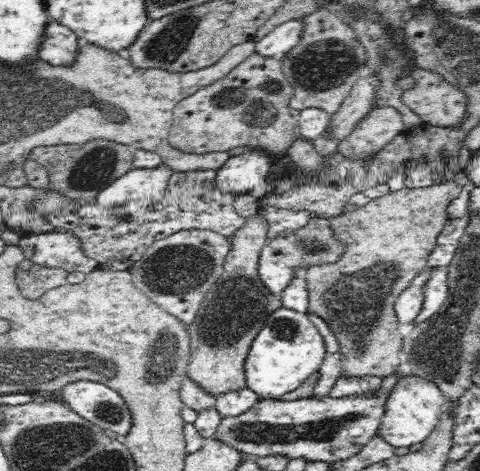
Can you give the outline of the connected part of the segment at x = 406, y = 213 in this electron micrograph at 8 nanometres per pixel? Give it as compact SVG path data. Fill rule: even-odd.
M454 179L444 180L444 183L432 184L431 186L421 187L421 188L411 188L403 187L400 190L394 191L392 193L386 194L385 196L373 199L369 201L365 206L353 210L353 212L342 212L338 216L329 217L329 223L331 223L331 229L335 233L335 237L345 245L345 252L341 254L341 258L337 262L331 262L331 264L315 264L315 266L309 266L308 269L304 271L304 277L306 279L307 291L309 291L309 304L308 311L316 314L319 318L322 318L332 333L337 338L339 343L339 348L342 356L342 376L349 378L364 378L369 376L377 377L387 377L395 374L397 368L402 363L400 356L404 346L404 338L399 333L397 326L399 326L399 321L394 311L394 304L399 296L400 292L403 292L411 282L413 278L417 275L427 273L429 271L429 266L427 266L427 258L433 252L435 245L437 244L437 237L442 231L444 224L447 220L447 215L445 210L447 206L461 194L462 186L455 183Z

